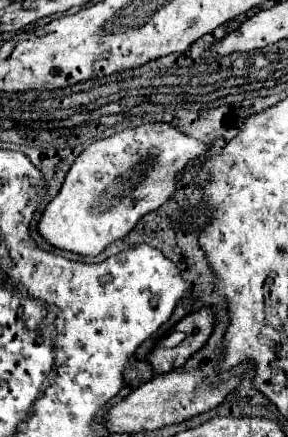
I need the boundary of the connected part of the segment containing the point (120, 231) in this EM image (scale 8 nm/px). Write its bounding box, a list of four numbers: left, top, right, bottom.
[37,123,207,257]

